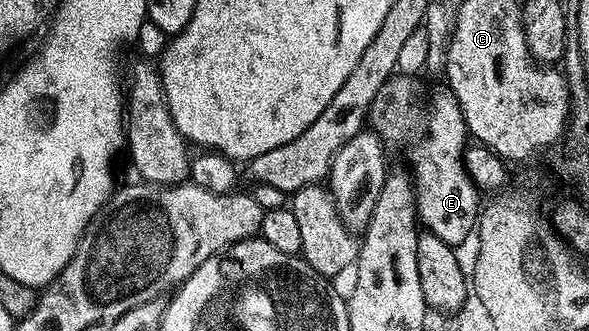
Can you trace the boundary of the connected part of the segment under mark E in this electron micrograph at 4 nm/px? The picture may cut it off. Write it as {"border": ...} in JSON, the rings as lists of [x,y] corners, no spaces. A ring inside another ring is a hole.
{"border":[[[396,75],[377,91],[369,114],[369,125],[388,146],[400,145],[407,149],[411,160],[409,172],[415,183],[415,212],[417,221],[426,232],[452,247],[474,234],[481,212],[481,190],[475,186],[463,162],[463,154],[469,148],[467,124],[461,115],[461,107],[455,104],[451,90],[440,87],[432,103],[431,117],[419,106],[419,85],[415,77]]]}

